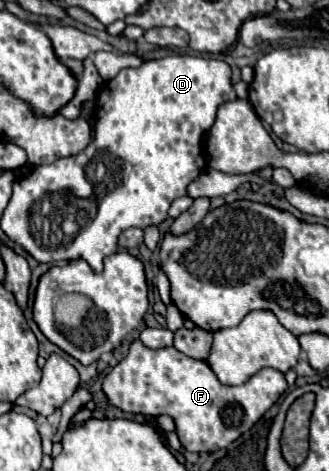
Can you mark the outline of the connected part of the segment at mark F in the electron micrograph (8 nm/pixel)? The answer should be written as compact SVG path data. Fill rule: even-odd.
M134 341L128 355L106 375L102 389L110 403L124 413L140 413L146 417L170 415L186 451L212 453L228 447L246 433L288 391L288 383L280 371L262 369L252 381L228 387L218 381L206 361L184 357L174 347L150 349Z

